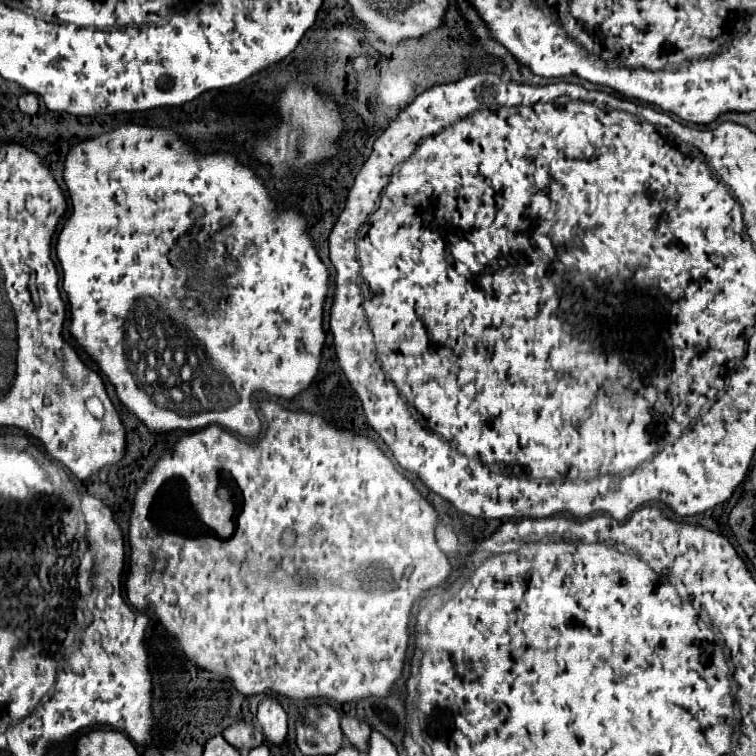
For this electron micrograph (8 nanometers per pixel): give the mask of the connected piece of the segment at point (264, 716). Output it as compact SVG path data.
M267 698L259 704L257 720L263 728L263 736L265 736L267 744L279 746L285 742L285 738L287 738L287 714L275 698Z

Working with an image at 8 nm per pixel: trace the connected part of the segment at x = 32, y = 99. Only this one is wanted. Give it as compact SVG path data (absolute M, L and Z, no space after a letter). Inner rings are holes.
M23 94L19 96L19 110L23 114L35 114L39 108L39 98L35 94Z

